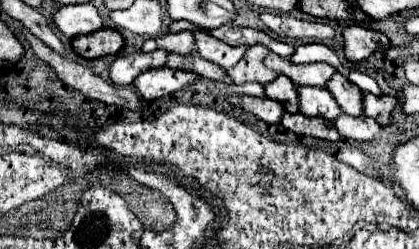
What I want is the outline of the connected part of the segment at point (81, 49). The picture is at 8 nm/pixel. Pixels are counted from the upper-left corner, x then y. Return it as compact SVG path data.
M100 29L90 35L78 35L72 39L72 49L84 59L98 59L104 55L114 55L122 49L124 39L114 29Z

